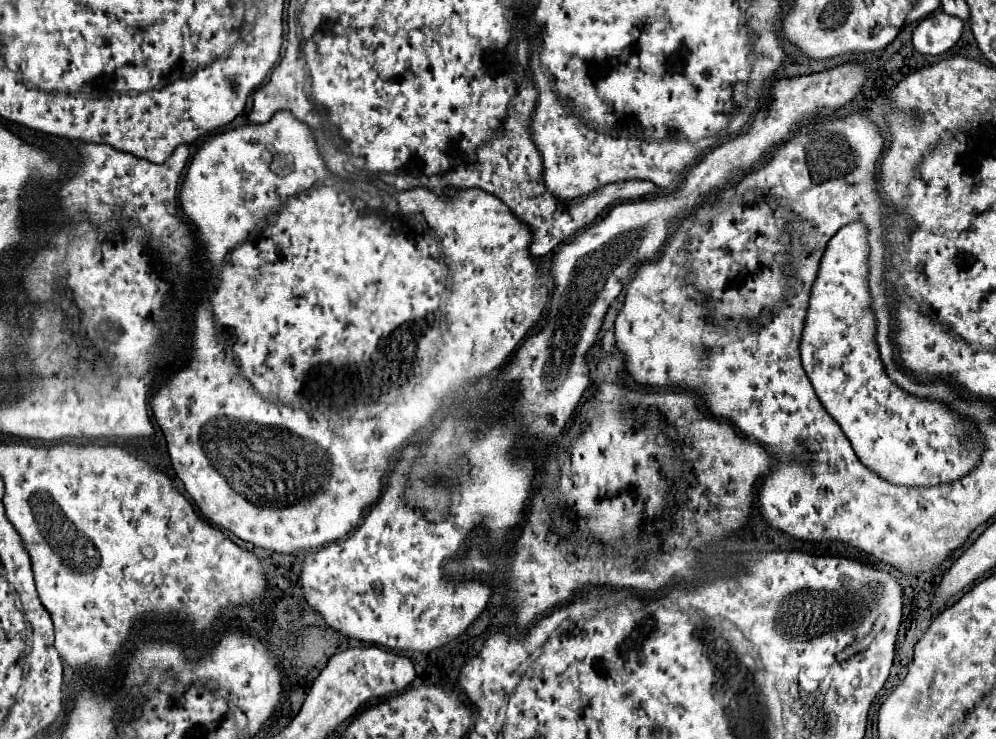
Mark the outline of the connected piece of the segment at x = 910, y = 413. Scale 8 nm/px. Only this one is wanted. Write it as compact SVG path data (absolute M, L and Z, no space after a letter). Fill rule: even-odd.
M848 224L844 226L840 232L836 232L832 236L832 240L826 246L826 252L820 260L820 268L818 268L818 276L812 284L812 292L810 292L810 302L808 302L808 312L806 312L806 320L804 320L804 332L802 332L802 342L800 342L800 352L802 352L802 364L804 370L820 398L820 402L824 404L824 408L828 410L828 414L840 424L842 432L846 434L846 438L852 442L854 452L858 454L860 462L864 466L868 466L872 472L876 472L878 476L882 476L884 480L892 482L892 484L900 484L900 486L936 486L936 484L944 484L944 482L952 482L962 478L964 474L968 474L976 464L978 464L978 454L980 454L980 444L976 442L976 434L968 432L968 420L962 420L958 414L950 412L946 406L930 402L930 400L918 400L910 394L906 394L904 390L896 388L892 384L892 380L888 378L880 354L878 354L878 346L874 342L874 316L870 312L870 294L868 294L868 264L866 264L866 256L868 256L868 244L866 244L866 226L864 224Z

